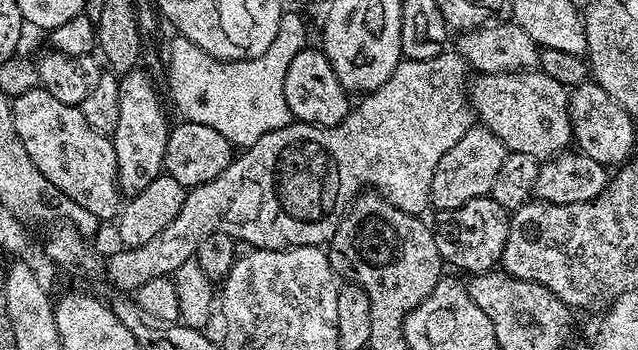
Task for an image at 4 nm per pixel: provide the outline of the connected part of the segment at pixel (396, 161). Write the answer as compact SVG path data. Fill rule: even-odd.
M446 51L431 59L415 59L414 61L402 59L395 67L393 74L387 79L387 83L383 83L378 89L372 89L369 93L364 94L358 100L361 102L358 105L356 102L350 108L349 114L335 127L290 123L279 127L279 131L271 131L267 135L263 135L263 139L259 139L244 151L238 152L234 156L233 162L223 171L219 171L219 175L215 175L215 179L211 179L202 185L192 186L186 192L183 207L179 207L179 215L175 215L175 219L171 219L171 223L167 223L167 227L163 227L163 231L159 231L159 235L155 235L155 239L151 239L151 243L143 243L134 249L118 248L118 253L110 261L107 261L109 277L113 280L114 287L122 294L129 295L139 287L143 287L143 283L147 283L147 279L159 279L176 274L176 269L183 268L188 261L190 264L191 258L196 254L197 244L203 239L207 239L207 235L215 235L216 233L232 237L234 242L240 244L242 241L245 247L252 247L253 249L292 249L304 245L324 246L335 235L339 211L344 210L353 198L362 191L381 194L392 205L399 207L399 211L407 211L414 215L424 214L424 209L428 210L431 205L431 179L435 179L435 167L439 167L439 159L443 159L443 155L447 155L447 151L451 151L451 147L455 147L455 143L459 143L459 139L463 139L463 135L467 135L467 131L474 128L475 125L475 114L467 104L467 77L465 81L465 73L467 74L466 63L461 54L456 51Z

